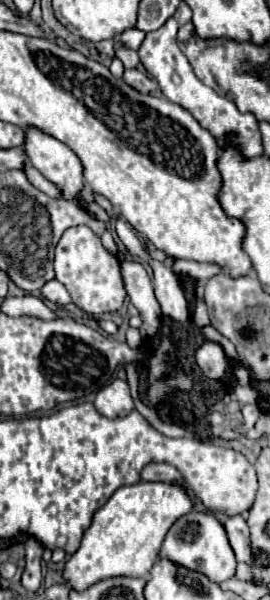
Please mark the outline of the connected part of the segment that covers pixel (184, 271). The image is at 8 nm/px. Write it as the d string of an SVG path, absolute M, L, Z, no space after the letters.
M173 259L171 269L179 277L193 277L193 279L209 279L221 273L221 269L213 263L195 263L195 261L181 261L181 259Z

